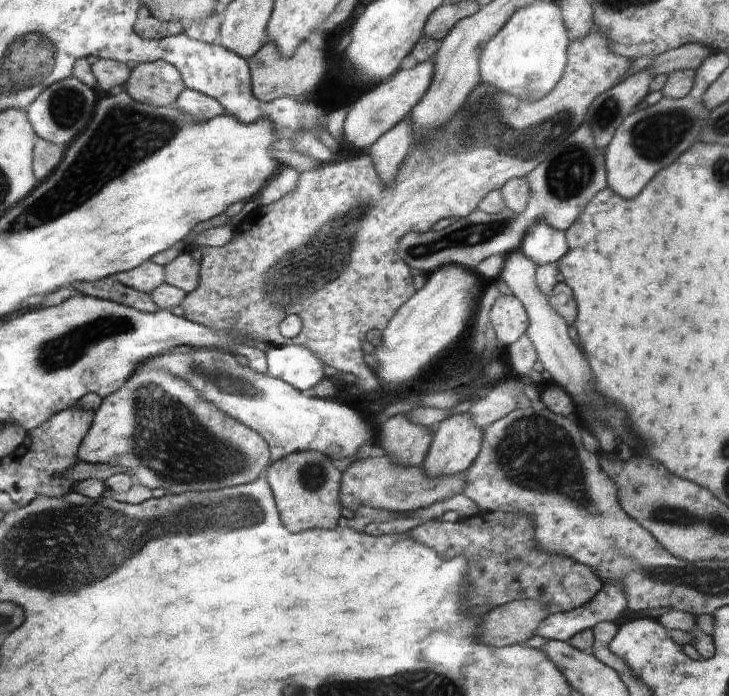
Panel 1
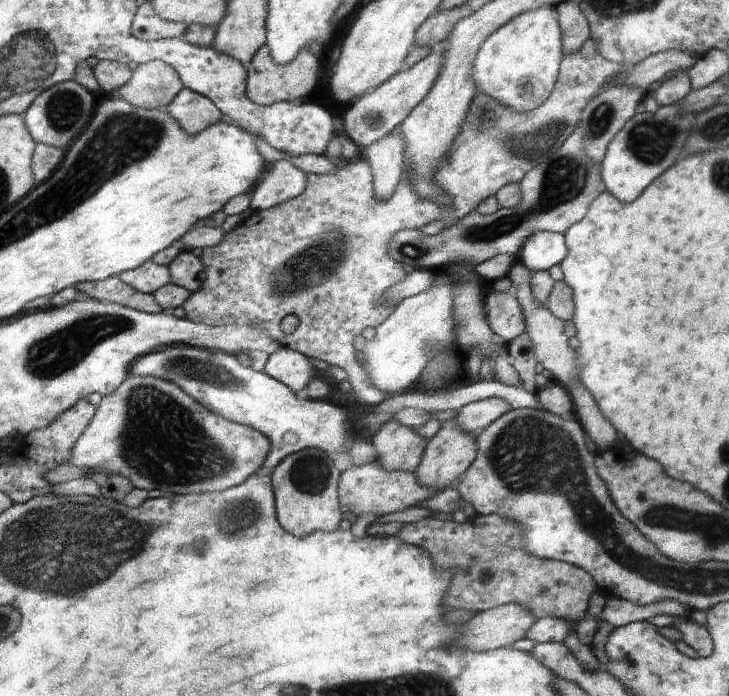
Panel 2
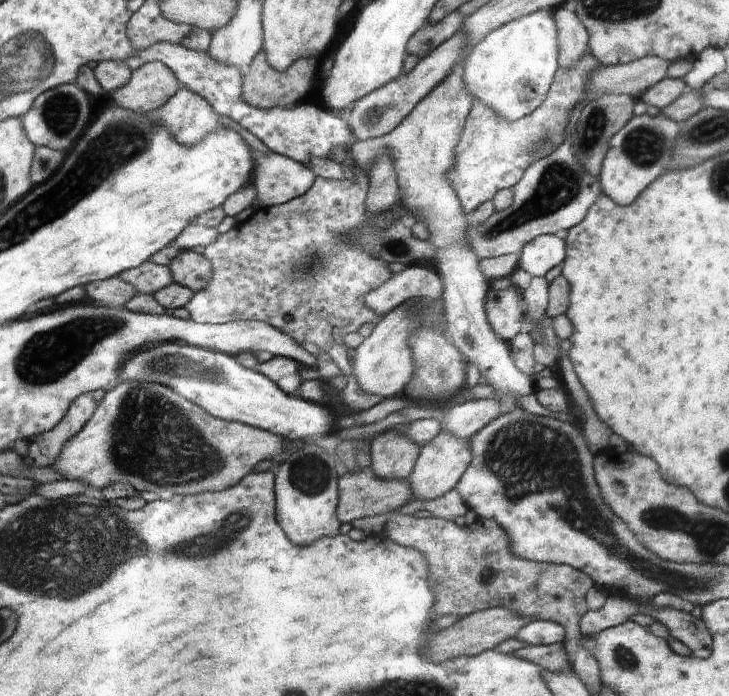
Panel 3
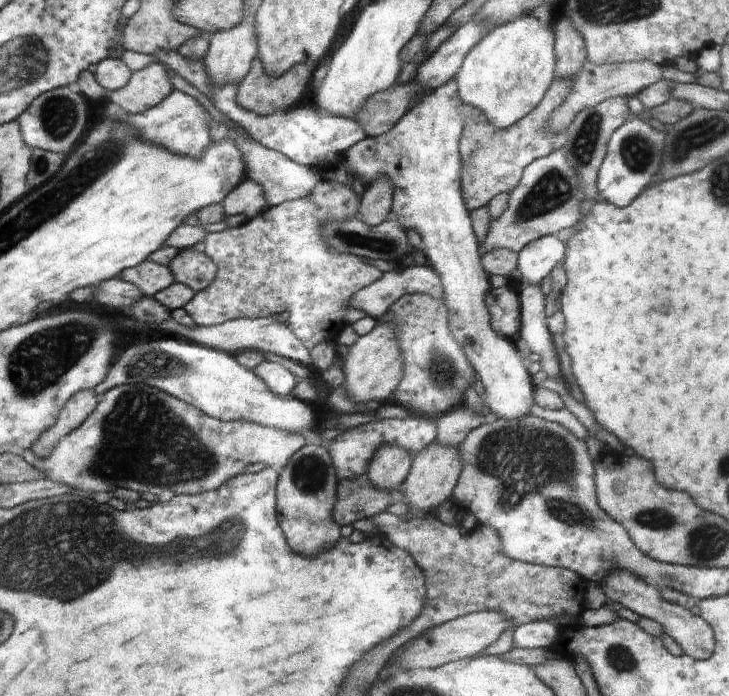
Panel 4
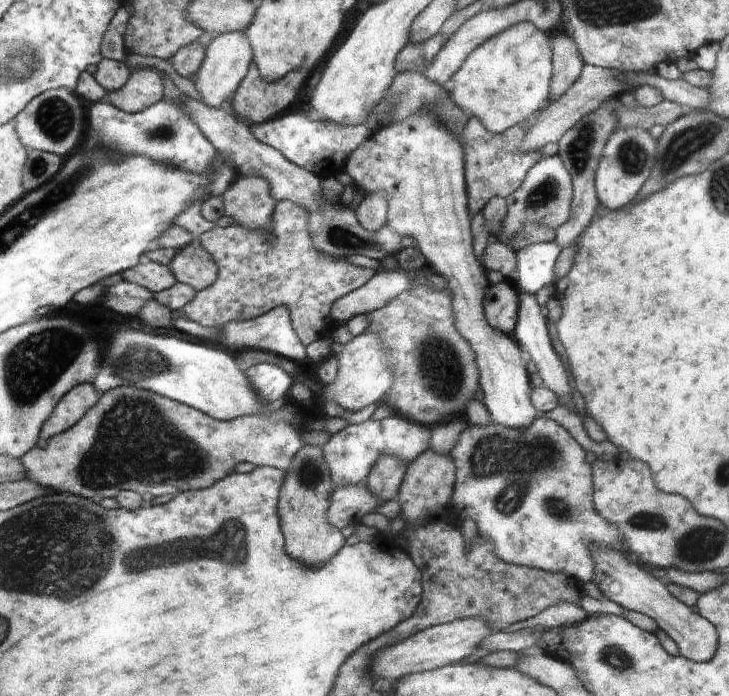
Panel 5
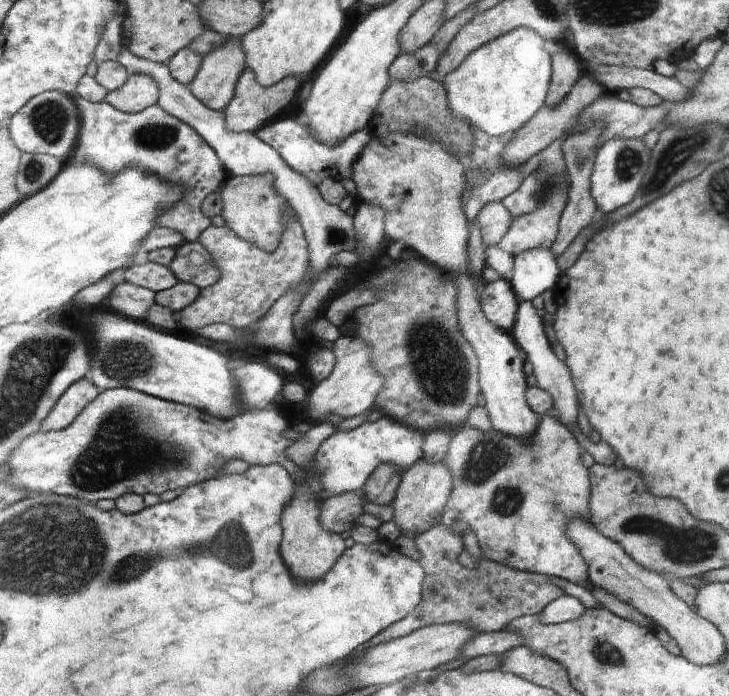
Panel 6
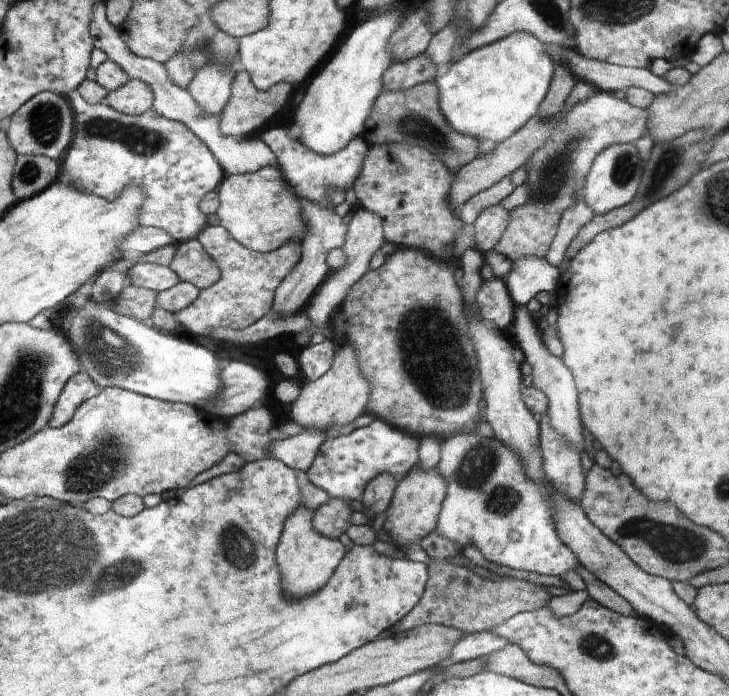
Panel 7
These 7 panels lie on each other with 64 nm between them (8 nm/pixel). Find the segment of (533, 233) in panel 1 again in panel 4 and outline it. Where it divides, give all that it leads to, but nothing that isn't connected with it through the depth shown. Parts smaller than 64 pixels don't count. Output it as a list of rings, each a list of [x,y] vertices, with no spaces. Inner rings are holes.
[[[557,235],[531,240],[519,253],[517,268],[532,286],[538,286],[554,269],[565,262],[568,247]]]

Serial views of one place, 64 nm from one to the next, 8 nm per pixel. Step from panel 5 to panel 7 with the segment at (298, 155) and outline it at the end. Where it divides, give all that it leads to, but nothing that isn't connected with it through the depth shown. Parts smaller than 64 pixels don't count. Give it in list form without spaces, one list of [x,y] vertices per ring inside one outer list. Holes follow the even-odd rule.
[[[289,122],[285,126],[274,126],[266,131],[260,132],[258,138],[262,139],[268,148],[272,150],[276,156],[276,164],[280,168],[283,179],[304,198],[312,200],[312,202],[320,202],[325,204],[324,188],[326,183],[334,183],[345,192],[346,188],[352,188],[357,178],[361,176],[362,166],[365,158],[369,154],[370,144],[366,142],[366,138],[362,138],[362,133],[350,142],[342,150],[334,152],[334,154],[322,154],[321,151],[313,150],[312,147],[306,146],[304,142],[300,142],[295,126]]]

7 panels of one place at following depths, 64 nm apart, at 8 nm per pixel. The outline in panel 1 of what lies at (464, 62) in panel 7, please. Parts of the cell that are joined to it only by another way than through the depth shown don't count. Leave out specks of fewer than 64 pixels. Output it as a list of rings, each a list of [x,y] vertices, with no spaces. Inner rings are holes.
[[[537,1],[518,10],[509,23],[483,50],[480,58],[481,83],[510,94],[526,103],[545,98],[563,78],[570,50],[570,35],[556,1]]]

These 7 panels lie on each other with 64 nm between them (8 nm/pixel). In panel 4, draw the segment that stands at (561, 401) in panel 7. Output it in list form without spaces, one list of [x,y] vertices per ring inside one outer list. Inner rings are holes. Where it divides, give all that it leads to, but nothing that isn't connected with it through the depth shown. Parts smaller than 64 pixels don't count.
[[[528,284],[522,288],[522,334],[520,338],[528,344],[533,354],[540,356],[541,370],[546,372],[548,378],[563,379],[562,368],[558,364],[558,357],[548,331],[547,317],[545,316],[546,295],[541,285]]]

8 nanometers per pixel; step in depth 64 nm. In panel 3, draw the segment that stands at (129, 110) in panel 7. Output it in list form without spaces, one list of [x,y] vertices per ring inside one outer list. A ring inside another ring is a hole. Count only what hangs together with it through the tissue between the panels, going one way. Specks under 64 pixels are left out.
[[[159,61],[143,63],[133,71],[128,85],[114,91],[110,96],[118,106],[147,114],[164,106],[177,94],[180,80],[168,66]]]

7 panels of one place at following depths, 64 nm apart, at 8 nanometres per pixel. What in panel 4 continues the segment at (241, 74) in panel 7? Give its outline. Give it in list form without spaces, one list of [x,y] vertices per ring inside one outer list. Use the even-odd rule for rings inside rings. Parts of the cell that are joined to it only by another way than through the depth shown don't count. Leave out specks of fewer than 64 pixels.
[[[256,57],[251,64],[248,74],[238,83],[239,93],[237,102],[244,106],[246,110],[252,110],[254,114],[274,114],[278,110],[286,110],[290,108],[306,90],[306,84],[310,80],[310,70],[302,64],[302,66],[293,66],[288,73],[282,76],[270,75],[265,71],[265,66]]]

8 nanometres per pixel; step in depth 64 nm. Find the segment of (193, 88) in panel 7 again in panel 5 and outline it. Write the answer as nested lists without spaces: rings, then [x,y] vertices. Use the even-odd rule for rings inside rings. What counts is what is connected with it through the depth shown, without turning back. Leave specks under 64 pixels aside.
[[[246,30],[218,34],[206,47],[206,54],[196,73],[195,86],[202,102],[209,106],[220,107],[230,102],[235,90],[253,62],[253,52],[246,38]]]

